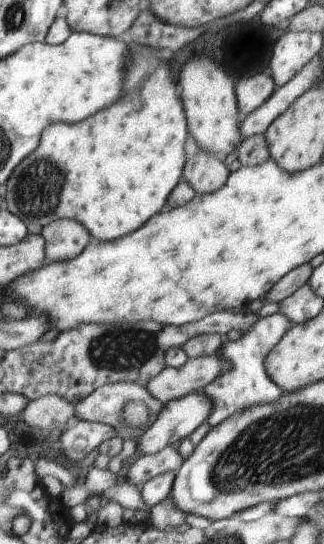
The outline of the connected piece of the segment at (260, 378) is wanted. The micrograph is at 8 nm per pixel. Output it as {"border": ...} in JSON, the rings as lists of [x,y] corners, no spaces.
{"border":[[[280,311],[264,316],[254,322],[252,329],[242,334],[236,341],[226,341],[219,351],[220,359],[228,361],[230,369],[218,375],[212,383],[200,390],[200,395],[208,395],[212,399],[212,413],[206,423],[217,427],[224,419],[236,416],[236,413],[252,407],[252,405],[264,405],[274,403],[280,399],[283,391],[270,379],[266,373],[265,359],[268,353],[276,347],[276,344],[284,337],[284,334],[292,327],[290,319]]]}

